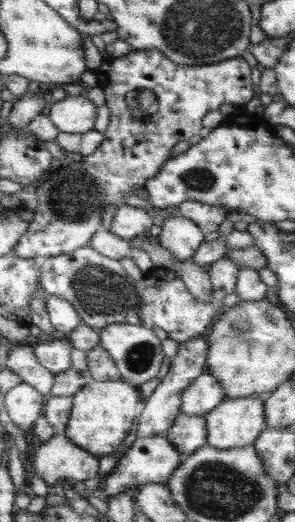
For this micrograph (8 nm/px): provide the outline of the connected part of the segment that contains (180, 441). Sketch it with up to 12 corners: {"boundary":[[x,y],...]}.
{"boundary":[[182,412],[166,436],[181,455],[208,442],[206,417]]}

